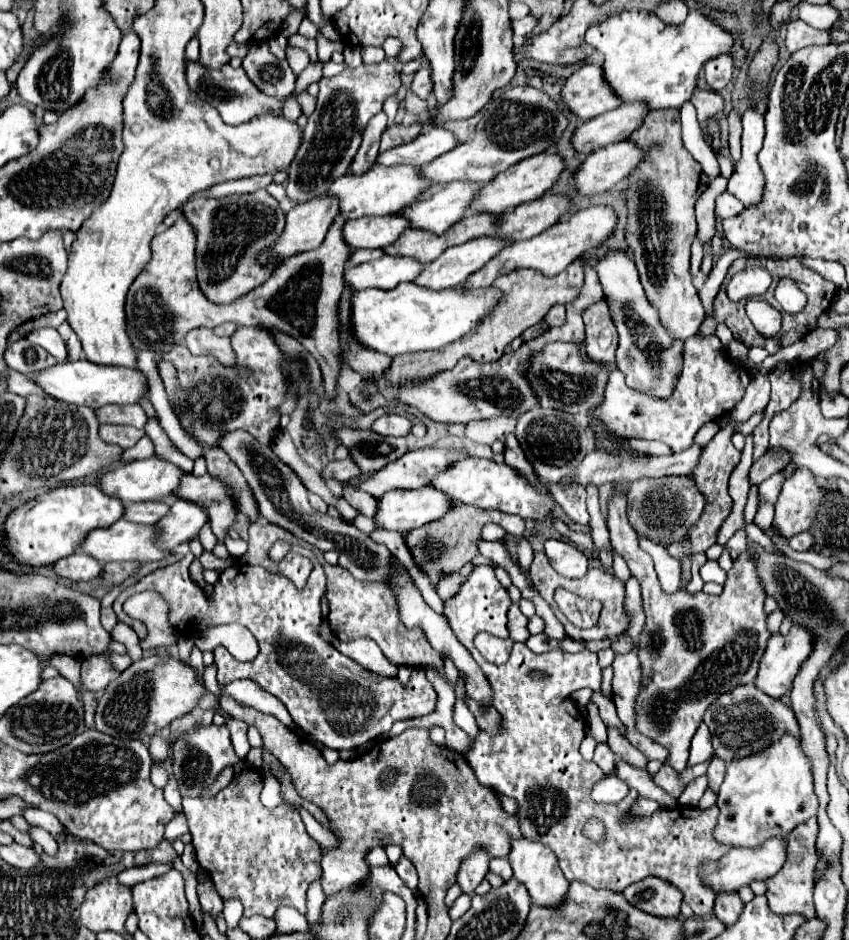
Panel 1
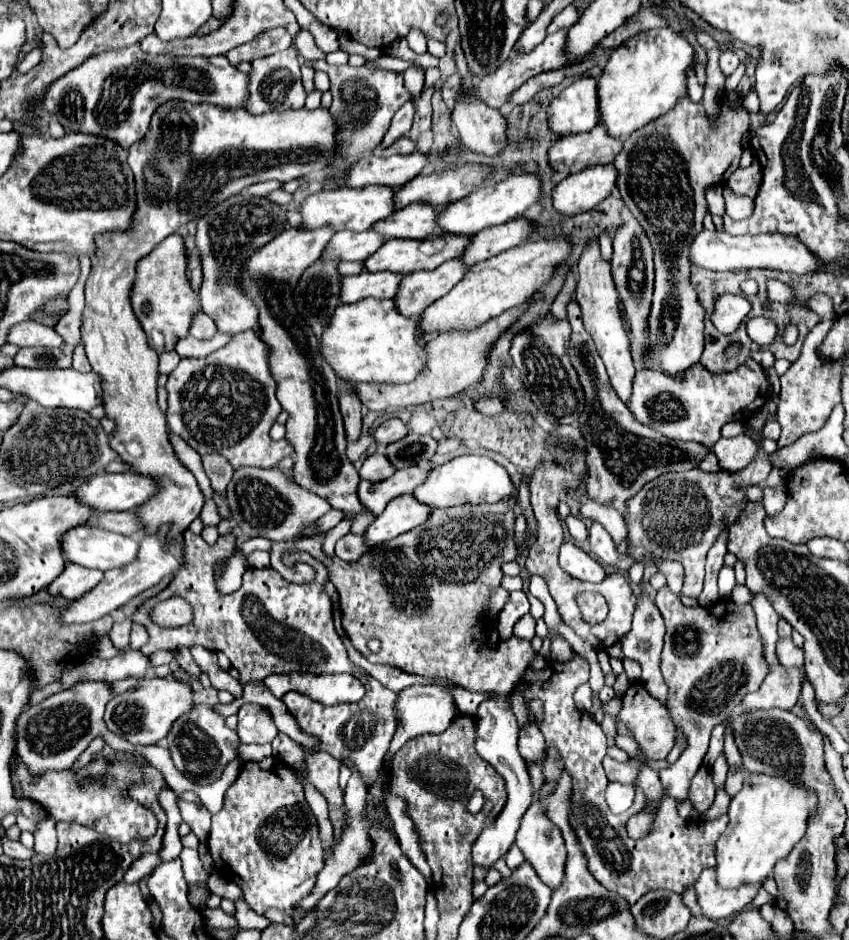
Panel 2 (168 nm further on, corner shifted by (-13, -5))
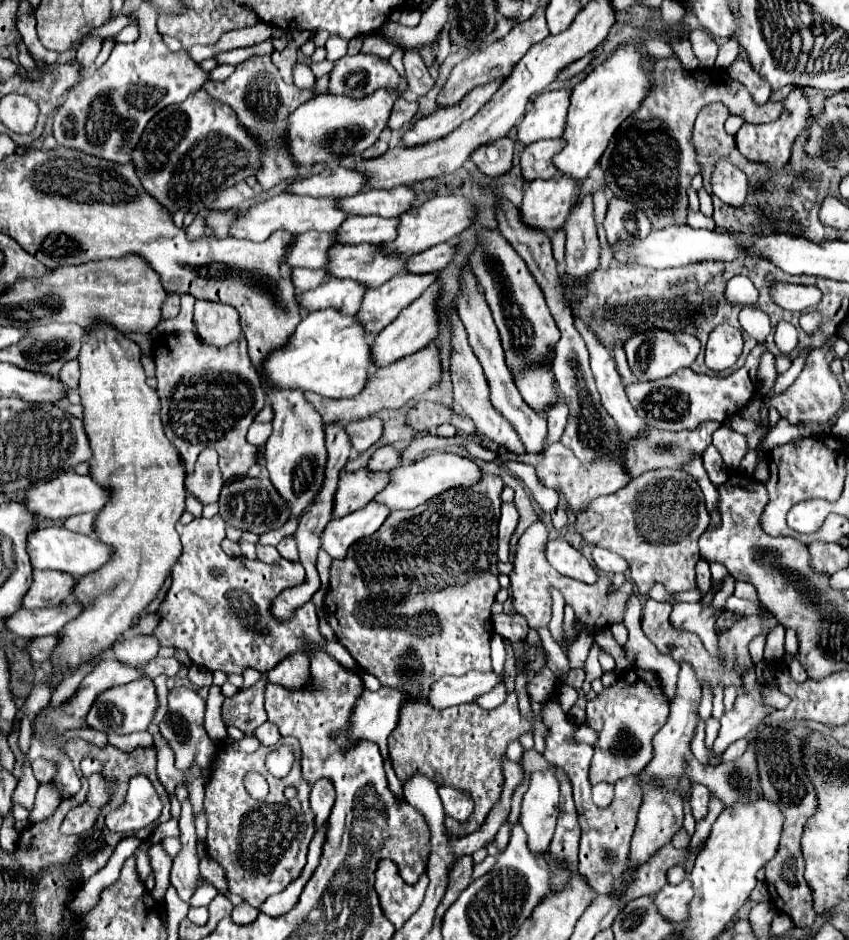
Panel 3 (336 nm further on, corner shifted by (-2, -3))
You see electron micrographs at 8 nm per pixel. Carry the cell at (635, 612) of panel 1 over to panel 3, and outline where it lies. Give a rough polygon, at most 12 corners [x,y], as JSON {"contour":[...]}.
{"contour":[[594,641],[585,664],[582,691],[591,691],[592,681],[603,671],[599,663],[602,649]]}

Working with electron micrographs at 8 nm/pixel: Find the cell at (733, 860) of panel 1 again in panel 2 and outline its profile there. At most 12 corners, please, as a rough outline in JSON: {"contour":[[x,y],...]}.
{"contour":[[704,869],[694,889],[712,921],[738,915],[760,885],[720,889],[716,869]]}

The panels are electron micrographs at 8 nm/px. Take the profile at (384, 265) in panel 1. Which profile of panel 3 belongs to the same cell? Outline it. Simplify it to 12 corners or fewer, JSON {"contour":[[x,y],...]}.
{"contour":[[331,277],[299,295],[303,309],[355,315],[367,285]]}

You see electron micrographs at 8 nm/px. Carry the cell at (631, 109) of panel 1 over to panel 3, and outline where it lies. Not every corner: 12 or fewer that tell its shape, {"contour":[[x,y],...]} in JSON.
{"contour":[[565,139],[527,145],[521,153],[525,179],[553,179],[561,171],[553,155],[561,153]]}

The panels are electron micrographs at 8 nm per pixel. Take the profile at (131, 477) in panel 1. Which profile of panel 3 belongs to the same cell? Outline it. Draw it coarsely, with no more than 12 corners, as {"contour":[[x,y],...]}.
{"contour":[[65,471],[31,487],[25,505],[41,519],[101,511],[111,491]]}

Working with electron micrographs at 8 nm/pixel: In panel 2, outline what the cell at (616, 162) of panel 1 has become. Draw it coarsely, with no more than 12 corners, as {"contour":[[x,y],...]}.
{"contour":[[614,165],[572,173],[552,189],[564,217],[594,209],[616,185]]}

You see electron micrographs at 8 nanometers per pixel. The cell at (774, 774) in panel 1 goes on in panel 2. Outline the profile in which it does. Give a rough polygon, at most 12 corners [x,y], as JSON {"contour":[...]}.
{"contour":[[748,775],[716,843],[716,883],[762,883],[816,795]]}

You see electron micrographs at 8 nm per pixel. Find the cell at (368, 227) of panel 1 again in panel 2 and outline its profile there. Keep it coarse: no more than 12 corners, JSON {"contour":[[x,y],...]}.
{"contour":[[338,231],[322,259],[364,261],[384,239],[374,231]]}

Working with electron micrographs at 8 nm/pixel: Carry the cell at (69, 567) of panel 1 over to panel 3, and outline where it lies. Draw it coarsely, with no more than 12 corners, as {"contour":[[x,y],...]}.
{"contour":[[35,571],[23,607],[71,601],[77,579],[61,571]]}

